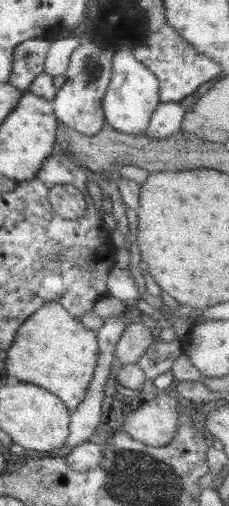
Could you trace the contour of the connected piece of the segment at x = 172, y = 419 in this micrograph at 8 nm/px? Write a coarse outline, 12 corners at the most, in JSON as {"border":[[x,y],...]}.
{"border":[[160,392],[134,403],[125,432],[165,446],[181,425],[177,399]]}

